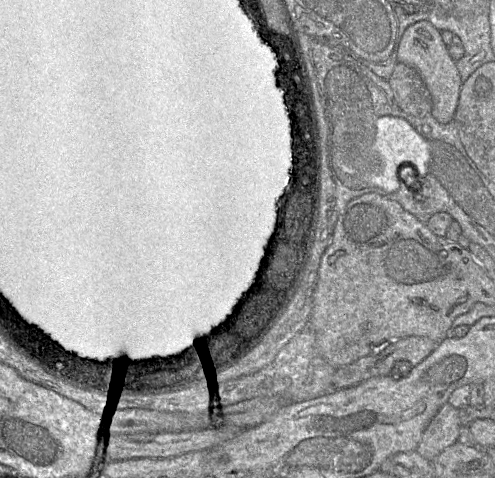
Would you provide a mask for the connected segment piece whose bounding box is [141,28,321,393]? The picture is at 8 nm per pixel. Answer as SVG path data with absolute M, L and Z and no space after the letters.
M266 28L266 30L261 30L261 32L258 32L260 38L262 41L269 46L272 51L276 55L277 60L277 67L275 70L275 84L278 88L280 88L283 91L283 100L284 104L288 113L289 121L290 121L290 137L291 137L291 153L292 153L292 165L289 170L289 181L287 186L285 187L285 190L278 200L276 204L276 223L274 226L273 233L271 234L268 244L265 247L264 255L260 261L258 271L256 273L256 276L254 278L254 281L248 288L248 290L243 293L243 295L240 297L238 302L234 305L231 313L228 315L228 317L220 323L218 326L212 328L204 337L196 340L191 346L184 349L183 351L169 356L153 356L149 358L149 364L148 365L142 365L142 366L148 366L147 367L147 374L150 373L165 373L165 380L159 380L154 379L148 381L148 383L142 383L142 389L145 393L165 393L165 392L171 392L171 391L178 391L181 390L190 384L196 384L197 382L204 382L207 378L213 378L214 375L221 374L224 370L229 368L232 364L242 359L244 356L246 356L248 353L250 353L268 334L268 332L272 329L272 327L276 324L276 322L280 319L280 317L284 314L286 311L288 305L290 304L291 300L293 299L296 290L299 286L299 282L301 280L302 274L306 268L306 265L309 261L309 258L311 256L311 249L314 242L316 227L317 227L317 221L318 221L318 215L319 215L319 198L320 198L320 182L321 182L321 149L320 149L320 138L318 133L318 125L317 125L317 117L315 113L315 106L314 106L314 99L313 99L313 92L312 92L312 86L309 79L307 67L305 64L305 60L302 54L302 50L300 48L300 43L298 41L298 37L295 31L291 31L291 34L284 34L279 33L271 28Z

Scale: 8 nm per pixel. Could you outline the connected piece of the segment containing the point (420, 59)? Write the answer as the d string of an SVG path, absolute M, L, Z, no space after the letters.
M419 21L406 28L397 51L397 61L414 68L423 80L432 101L433 117L446 124L454 120L459 101L461 80L456 62L450 57L441 31L429 21Z

